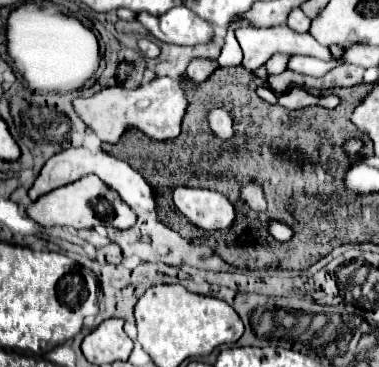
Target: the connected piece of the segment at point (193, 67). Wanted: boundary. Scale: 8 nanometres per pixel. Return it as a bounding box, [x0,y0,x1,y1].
[187,58,219,84]

